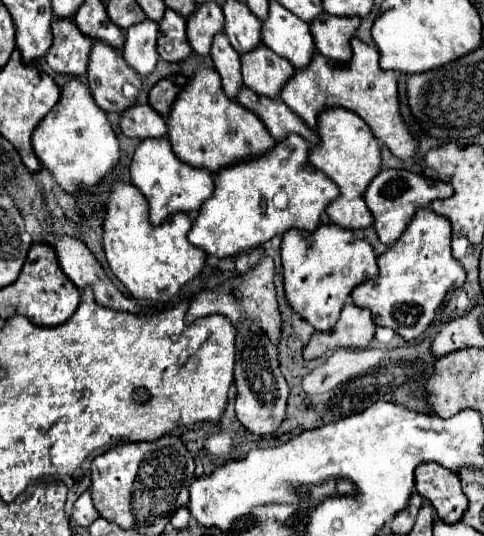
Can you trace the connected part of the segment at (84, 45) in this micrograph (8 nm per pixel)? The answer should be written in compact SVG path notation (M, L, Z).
M70 17L54 19L52 33L54 33L54 41L46 53L48 65L58 73L70 73L70 75L86 73L92 39L82 35L74 19Z

